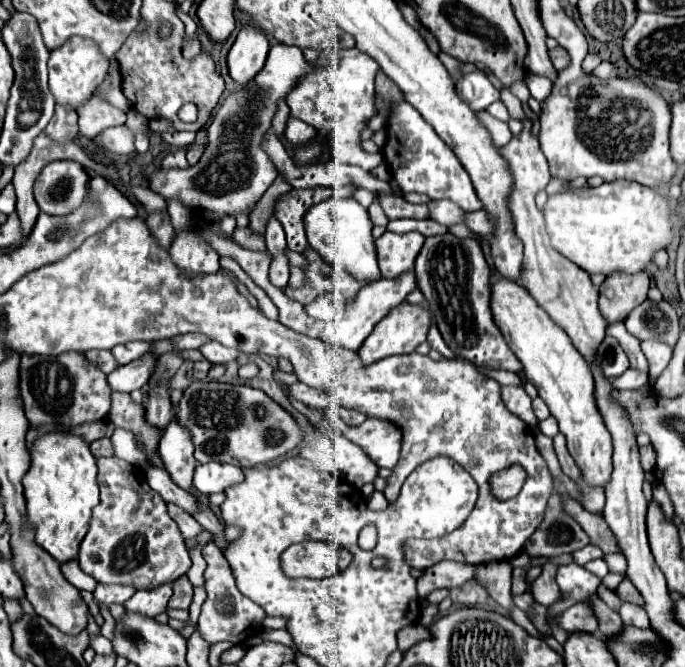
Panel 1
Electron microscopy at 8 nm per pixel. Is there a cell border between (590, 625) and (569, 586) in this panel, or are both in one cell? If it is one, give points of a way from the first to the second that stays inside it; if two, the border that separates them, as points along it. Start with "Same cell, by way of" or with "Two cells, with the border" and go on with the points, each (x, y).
Two cells, with the border (553, 620), (556, 617), (558, 617), (560, 613), (563, 613), (563, 610), (569, 609), (571, 606), (577, 605), (578, 603), (587, 602)

